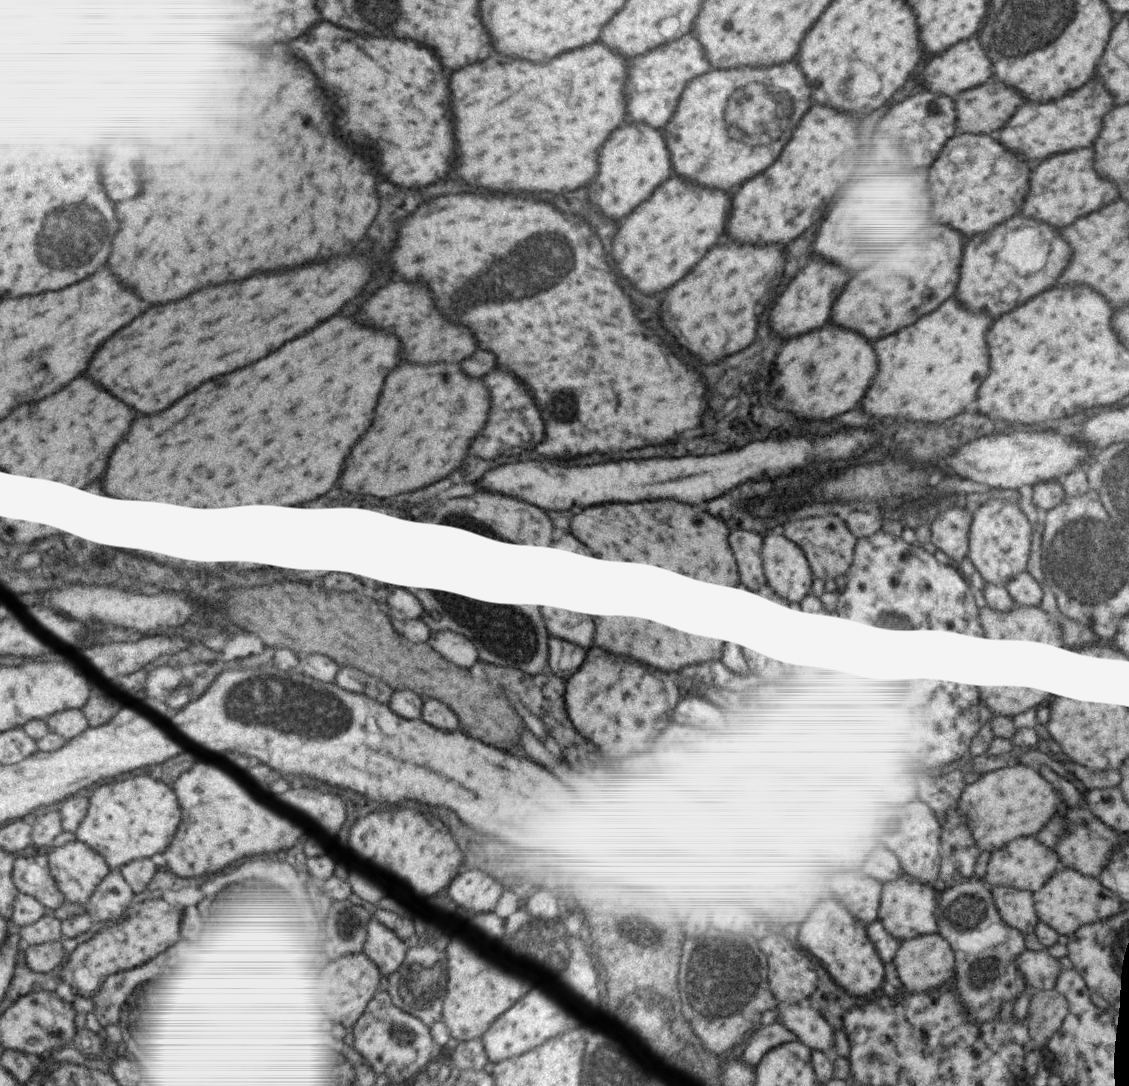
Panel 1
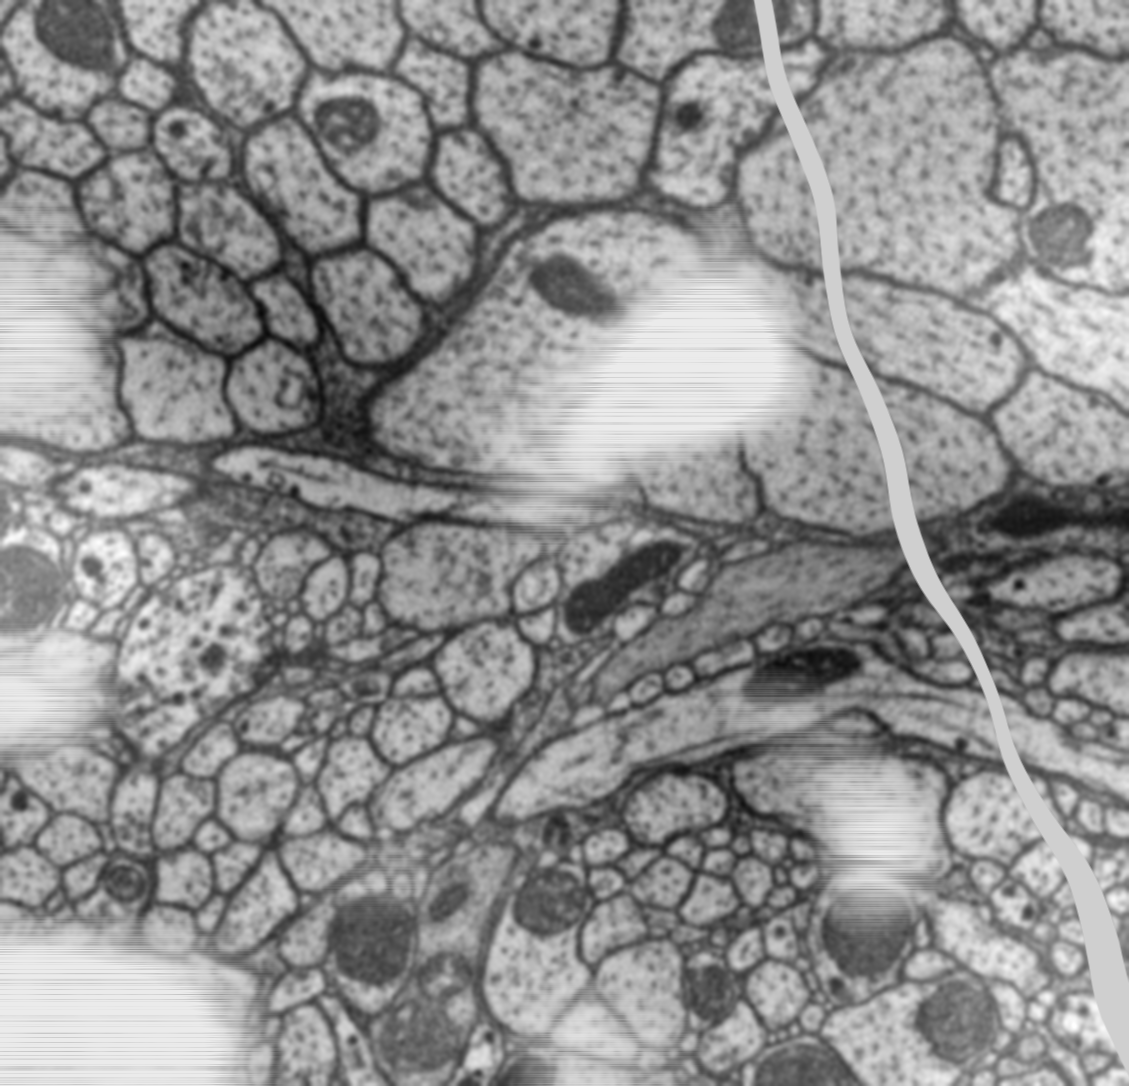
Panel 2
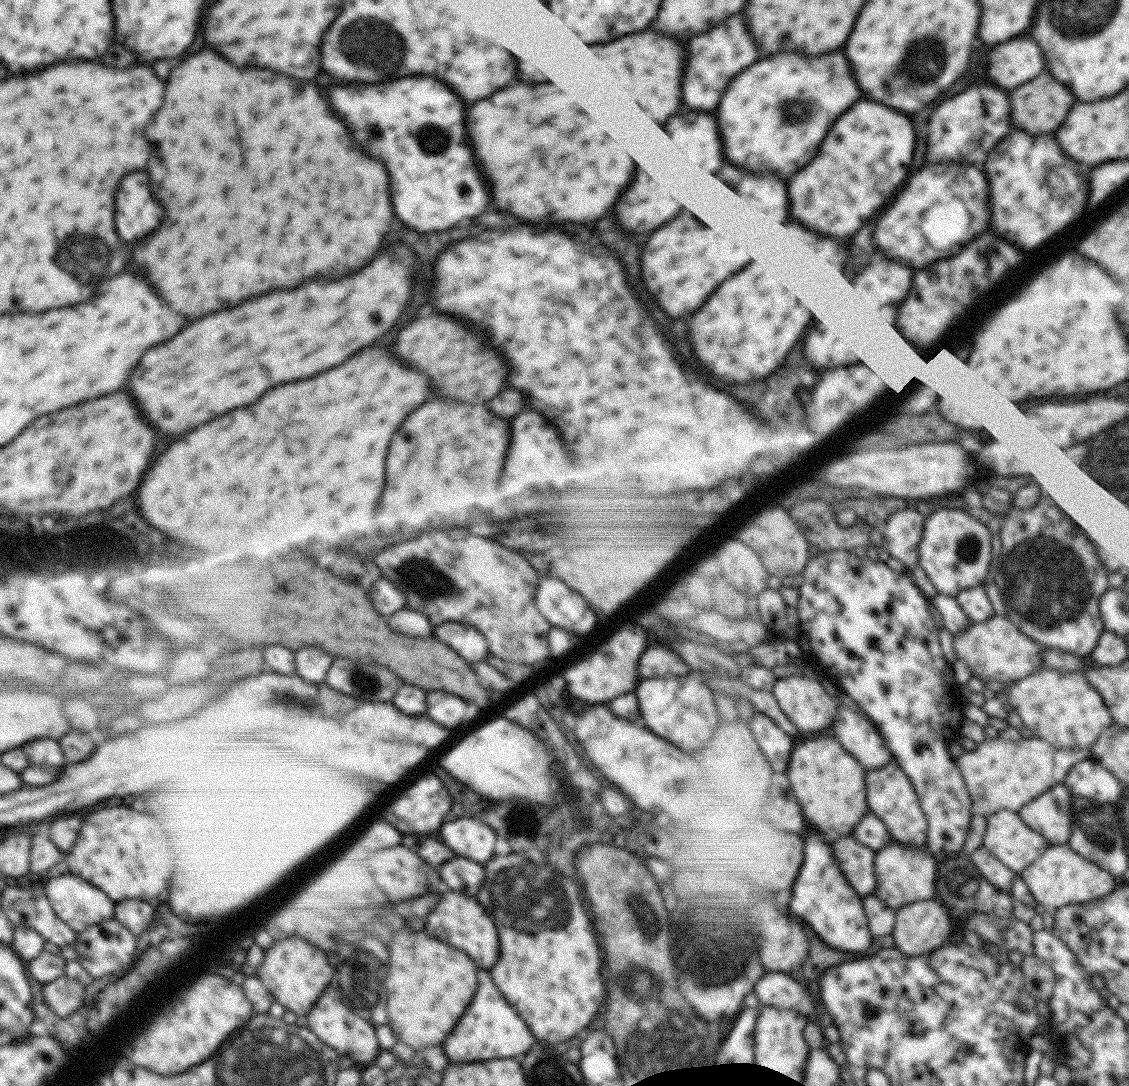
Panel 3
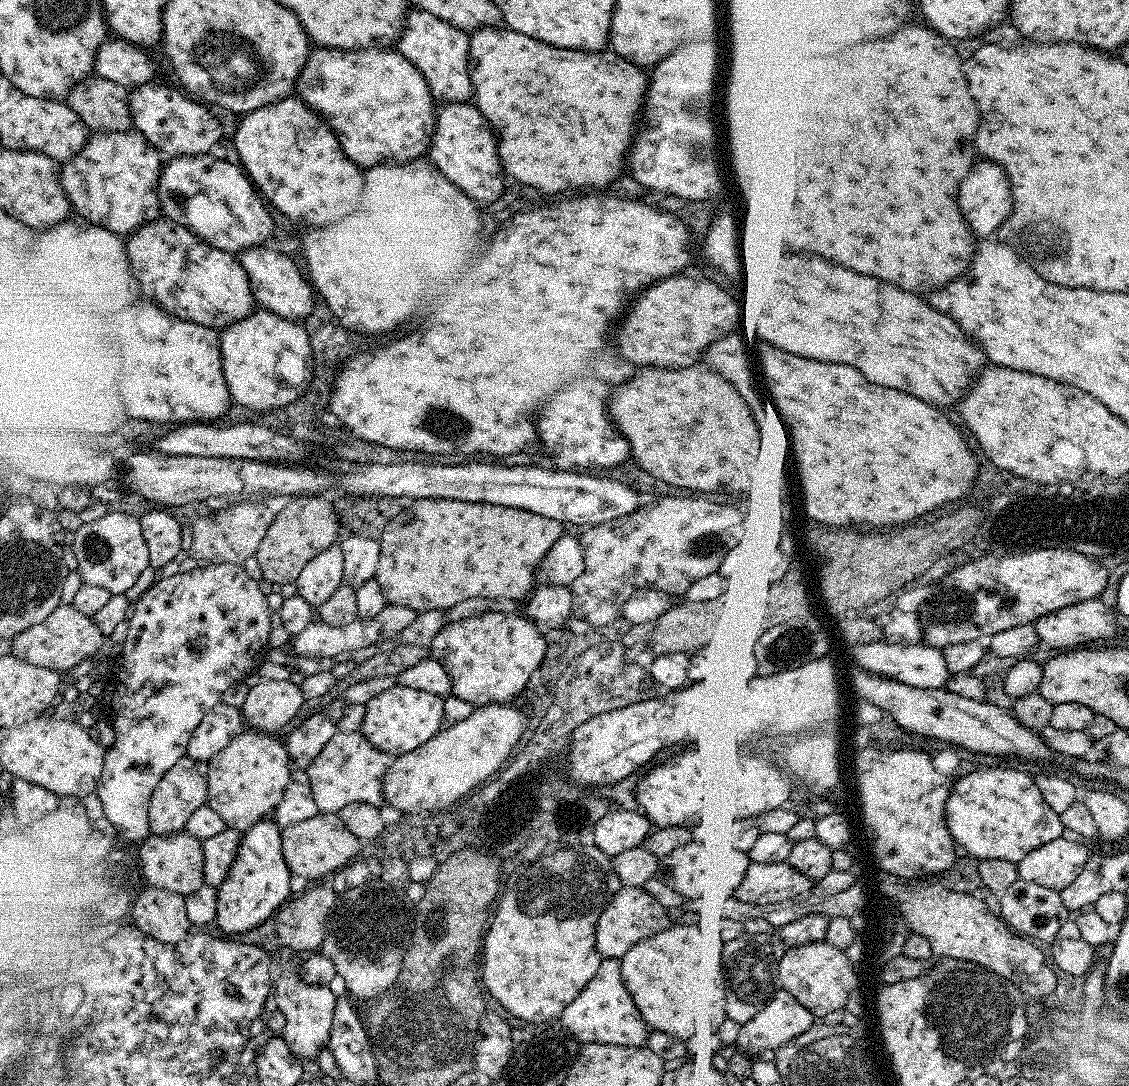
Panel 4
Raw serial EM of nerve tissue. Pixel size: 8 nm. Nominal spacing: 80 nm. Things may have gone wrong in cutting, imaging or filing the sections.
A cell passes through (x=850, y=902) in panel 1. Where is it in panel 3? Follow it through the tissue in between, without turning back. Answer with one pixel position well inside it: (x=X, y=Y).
(x=855, y=862)

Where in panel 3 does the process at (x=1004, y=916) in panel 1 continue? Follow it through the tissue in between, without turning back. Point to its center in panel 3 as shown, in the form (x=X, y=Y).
(x=997, y=875)

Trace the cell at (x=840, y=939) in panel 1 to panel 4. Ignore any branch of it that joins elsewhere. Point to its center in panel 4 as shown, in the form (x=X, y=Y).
(x=259, y=884)

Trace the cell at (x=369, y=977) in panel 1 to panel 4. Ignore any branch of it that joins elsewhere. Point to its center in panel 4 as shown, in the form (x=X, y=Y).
(x=814, y=973)

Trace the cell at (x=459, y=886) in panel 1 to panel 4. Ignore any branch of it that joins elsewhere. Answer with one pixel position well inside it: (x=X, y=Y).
(x=620, y=830)

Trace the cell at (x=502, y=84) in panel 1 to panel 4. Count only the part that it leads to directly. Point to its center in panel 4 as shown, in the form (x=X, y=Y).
(x=564, y=119)

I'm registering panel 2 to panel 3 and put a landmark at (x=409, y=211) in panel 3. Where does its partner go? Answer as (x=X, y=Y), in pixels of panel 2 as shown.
(x=710, y=188)

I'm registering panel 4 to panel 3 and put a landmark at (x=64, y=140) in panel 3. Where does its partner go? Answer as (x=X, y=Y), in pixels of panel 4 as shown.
(x=1069, y=125)

